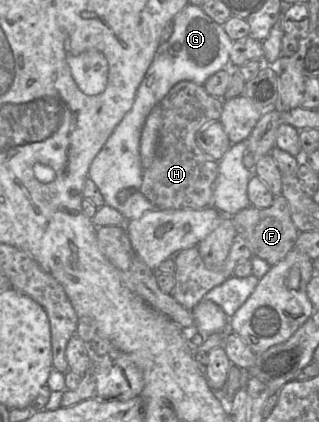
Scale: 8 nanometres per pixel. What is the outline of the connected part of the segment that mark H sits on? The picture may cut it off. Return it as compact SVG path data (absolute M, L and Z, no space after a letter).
M180 81L169 90L159 106L159 140L151 165L143 170L141 193L155 206L155 210L198 210L213 207L213 190L219 161L200 149L195 133L203 125L219 120L223 100L210 95L201 84Z

